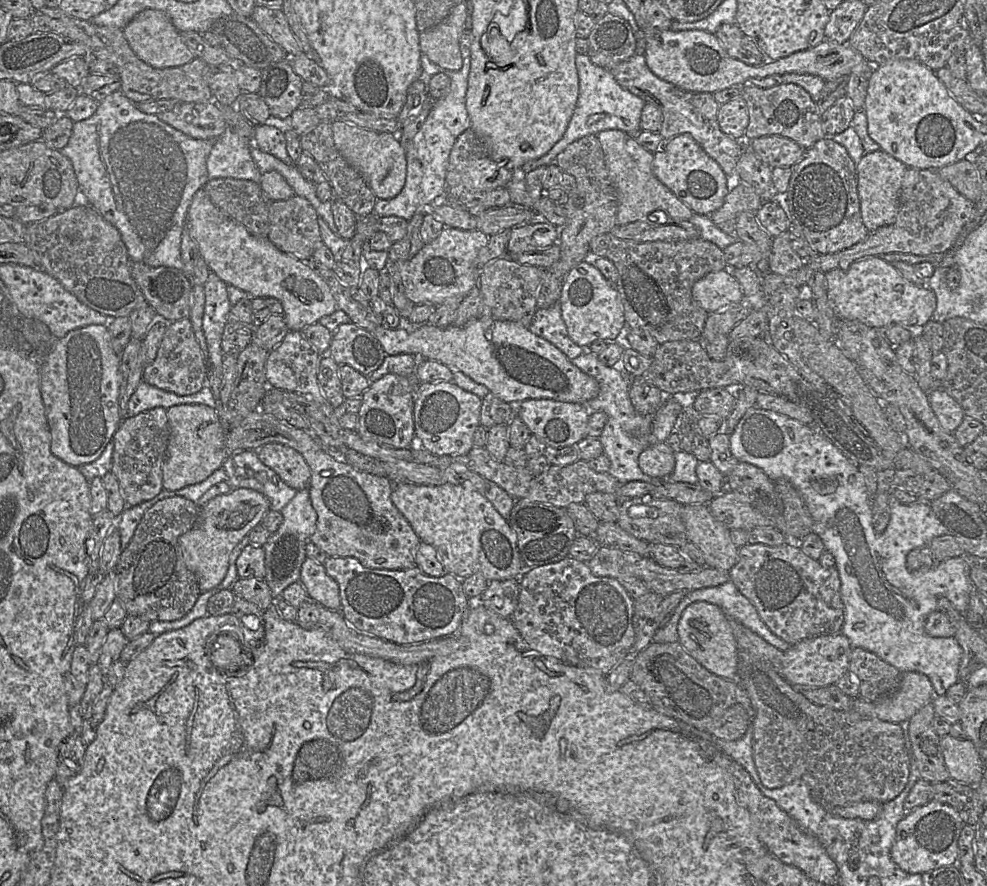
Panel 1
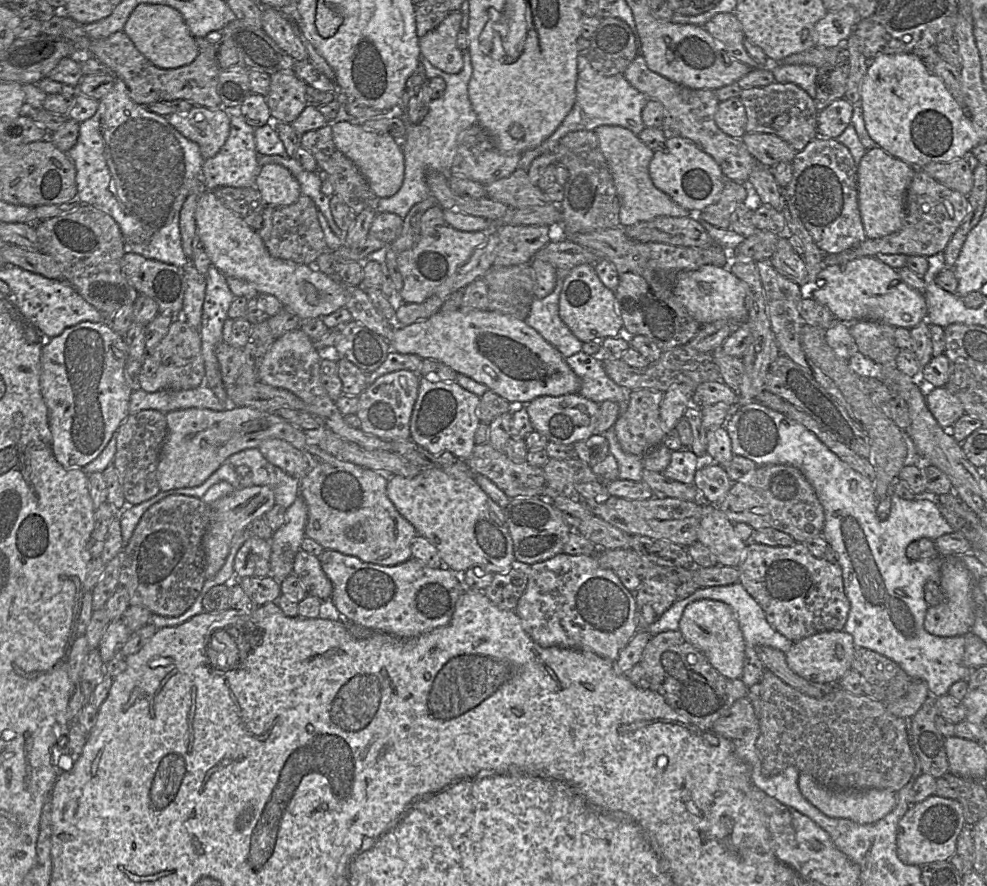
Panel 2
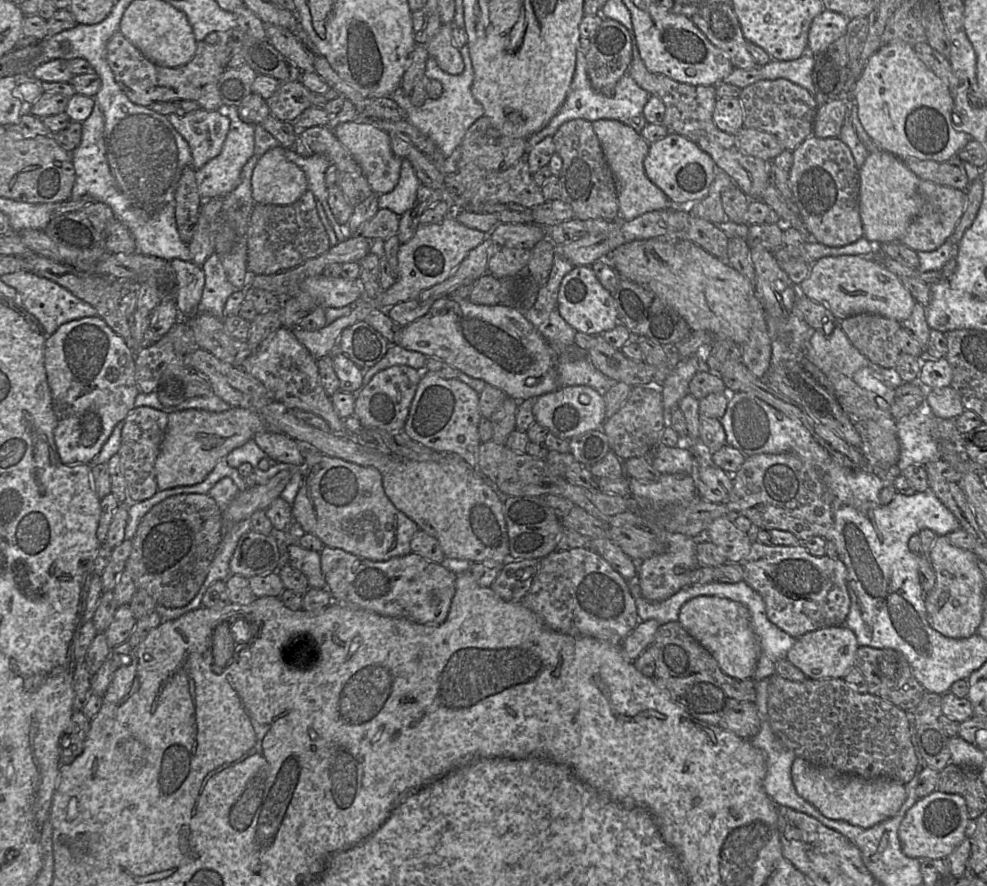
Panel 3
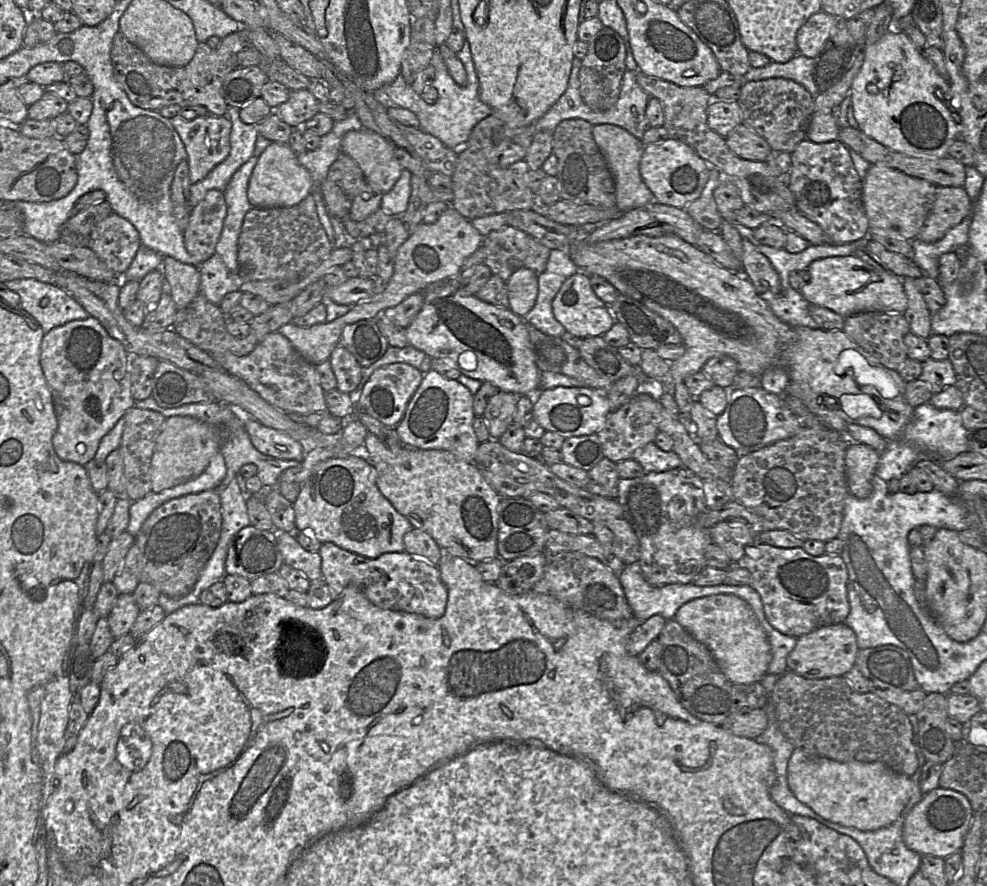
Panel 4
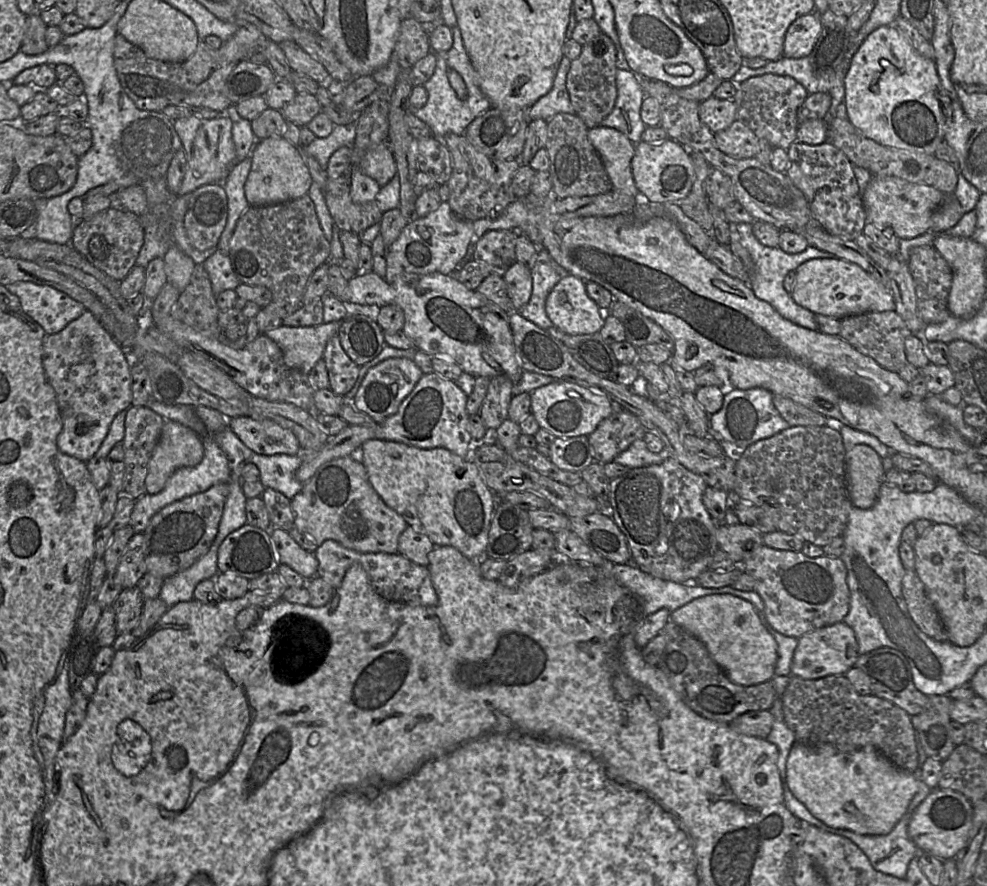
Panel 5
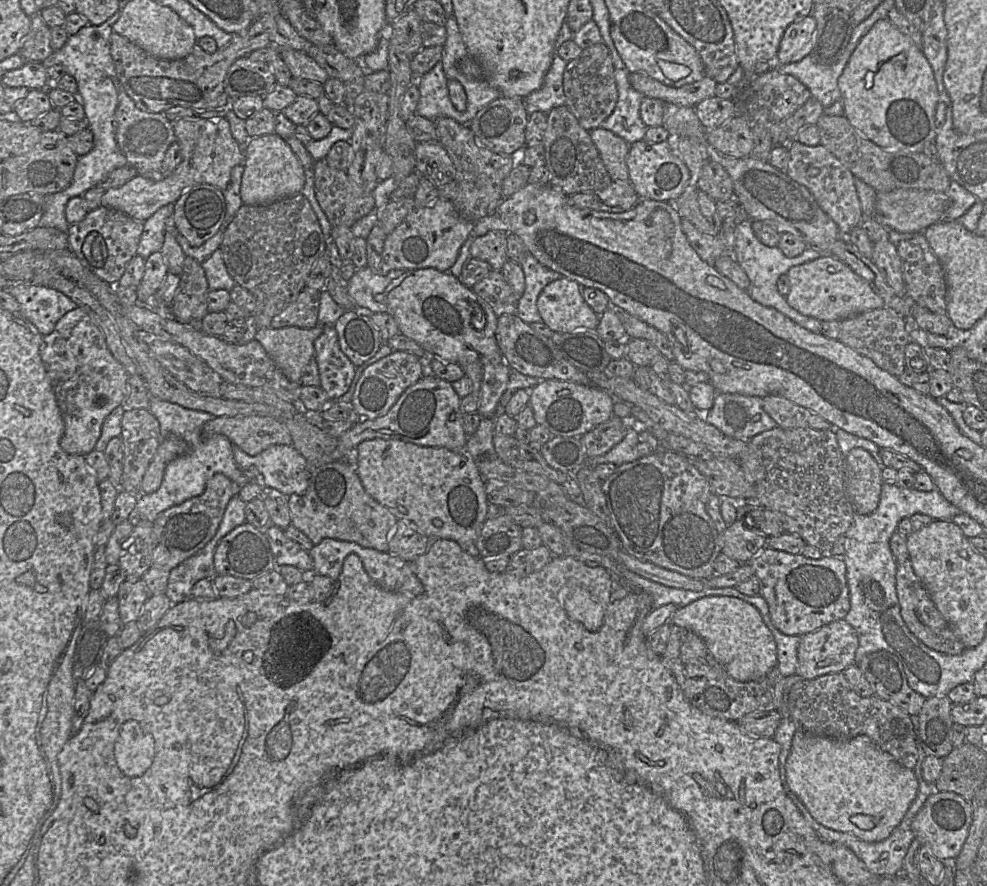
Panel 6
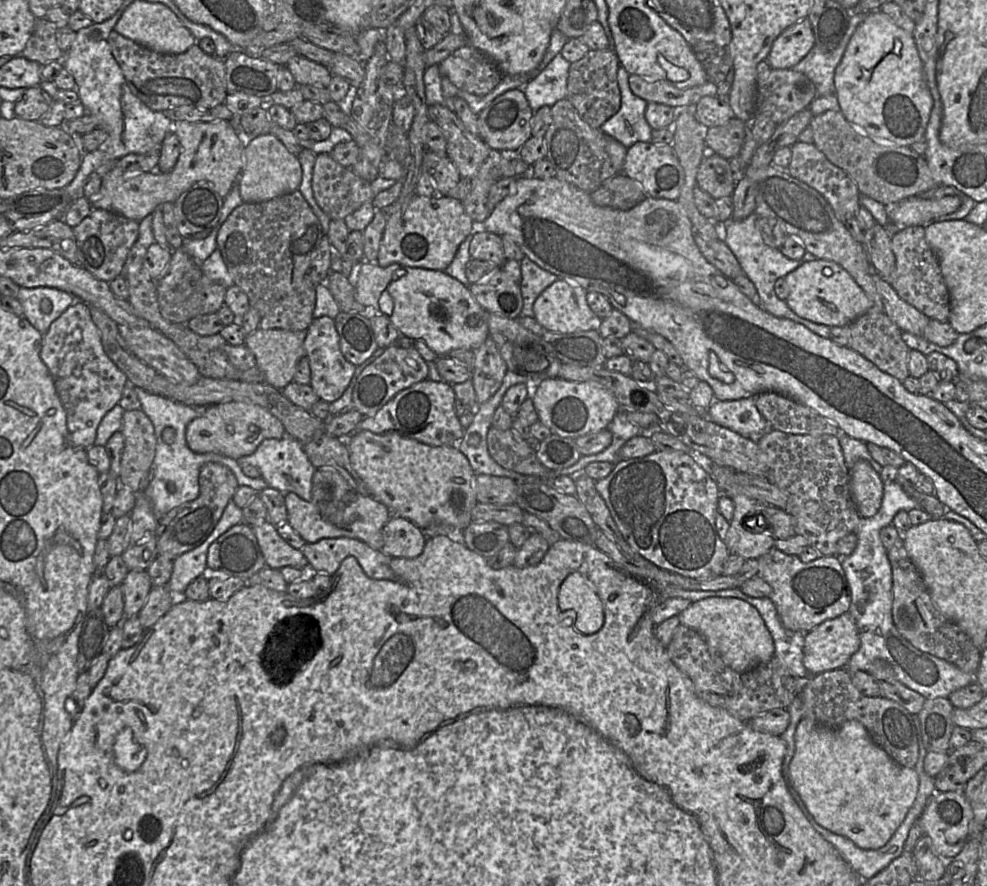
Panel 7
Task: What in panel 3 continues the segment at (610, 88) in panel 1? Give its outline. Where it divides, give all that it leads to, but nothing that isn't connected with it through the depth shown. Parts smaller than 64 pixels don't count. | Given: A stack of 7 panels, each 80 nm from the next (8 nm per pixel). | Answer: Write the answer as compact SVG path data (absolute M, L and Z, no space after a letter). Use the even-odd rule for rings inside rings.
M577 52L574 76L564 103L543 129L526 138L525 155L545 137L553 136L563 123L573 119L584 119L590 122L601 119L617 120L634 129L636 133L641 133L647 124L643 116L643 108L649 96L648 92L636 84L629 73L625 73L618 80L611 95L595 91L587 75L586 55Z

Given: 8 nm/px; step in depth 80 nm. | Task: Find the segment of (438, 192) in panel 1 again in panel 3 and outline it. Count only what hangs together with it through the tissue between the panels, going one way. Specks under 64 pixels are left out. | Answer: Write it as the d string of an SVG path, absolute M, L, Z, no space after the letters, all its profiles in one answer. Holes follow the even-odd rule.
M467 44L460 48L460 54L464 70L459 75L444 72L433 57L429 57L426 62L425 76L430 80L438 80L442 84L442 93L439 98L427 99L422 106L416 107L411 103L410 96L403 93L401 86L389 96L404 111L405 119L402 120L407 120L429 136L446 158L449 158L460 146L467 129L484 115L483 106L475 100L471 91L474 71ZM402 159L400 178L396 187L389 193L379 196L379 209L388 209L403 215L415 203L421 182L407 159Z

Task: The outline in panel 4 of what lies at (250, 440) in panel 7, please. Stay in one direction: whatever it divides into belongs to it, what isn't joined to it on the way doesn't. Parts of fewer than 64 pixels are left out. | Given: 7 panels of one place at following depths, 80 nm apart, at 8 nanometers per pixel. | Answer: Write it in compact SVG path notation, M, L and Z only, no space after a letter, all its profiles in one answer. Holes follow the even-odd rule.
M245 417L244 426L253 446L262 454L276 459L302 462L306 454L305 445L288 434L264 426L252 418Z

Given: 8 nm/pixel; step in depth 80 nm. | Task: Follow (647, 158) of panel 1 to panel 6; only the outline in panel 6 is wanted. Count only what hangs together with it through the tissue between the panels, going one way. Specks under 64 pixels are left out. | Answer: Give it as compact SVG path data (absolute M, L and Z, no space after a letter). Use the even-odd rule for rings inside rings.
M601 126L592 129L590 136L612 181L628 181L626 157L630 145L621 137Z

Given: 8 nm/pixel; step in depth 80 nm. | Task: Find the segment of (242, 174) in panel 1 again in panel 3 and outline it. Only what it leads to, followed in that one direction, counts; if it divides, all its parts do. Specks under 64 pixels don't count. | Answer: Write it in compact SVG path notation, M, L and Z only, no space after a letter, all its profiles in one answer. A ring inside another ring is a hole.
M223 105L219 112L230 119L230 129L219 155L196 171L196 183L201 197L201 205L206 200L223 198L232 192L240 182L243 167L254 155L255 126L247 124L240 119L238 107Z

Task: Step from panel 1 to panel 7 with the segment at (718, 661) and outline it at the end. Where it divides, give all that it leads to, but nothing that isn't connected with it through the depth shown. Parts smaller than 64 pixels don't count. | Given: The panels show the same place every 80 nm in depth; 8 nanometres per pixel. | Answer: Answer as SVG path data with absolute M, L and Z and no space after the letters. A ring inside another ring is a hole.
M708 597L691 603L678 615L681 625L699 633L710 649L738 673L748 672L775 654L773 638L758 610L748 602L733 597Z

